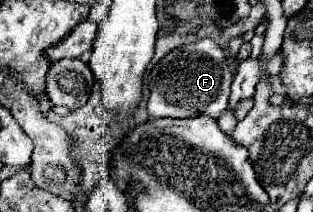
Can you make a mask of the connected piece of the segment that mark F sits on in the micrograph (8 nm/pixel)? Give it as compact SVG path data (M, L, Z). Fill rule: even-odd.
M210 37L198 39L184 47L170 51L164 59L152 67L148 77L150 99L148 99L148 115L158 117L174 117L188 119L198 115L208 115L218 119L228 109L228 95L234 73L228 65L226 51Z

